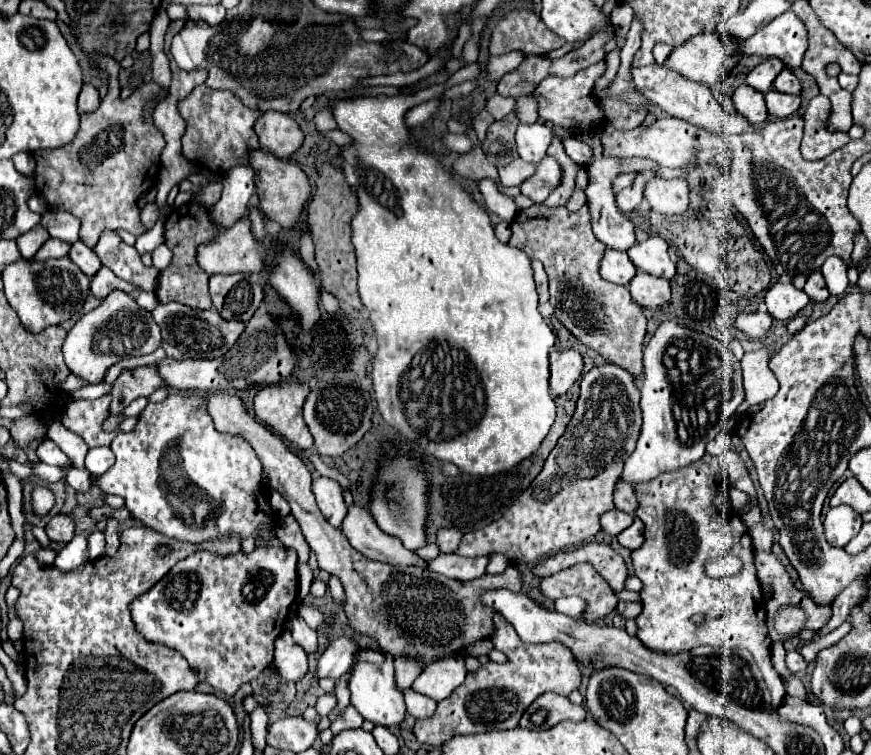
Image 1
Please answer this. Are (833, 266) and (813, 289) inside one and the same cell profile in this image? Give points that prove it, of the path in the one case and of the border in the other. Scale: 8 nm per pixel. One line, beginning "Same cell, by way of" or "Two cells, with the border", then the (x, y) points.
Two cells, with the border (821, 271), (826, 282), (826, 287), (830, 292), (831, 299)

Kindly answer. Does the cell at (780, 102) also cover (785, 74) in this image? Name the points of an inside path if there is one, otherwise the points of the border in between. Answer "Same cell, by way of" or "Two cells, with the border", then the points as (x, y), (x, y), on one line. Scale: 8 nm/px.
Two cells, with the border (771, 88), (774, 88), (776, 91), (781, 91), (782, 93), (800, 96)

